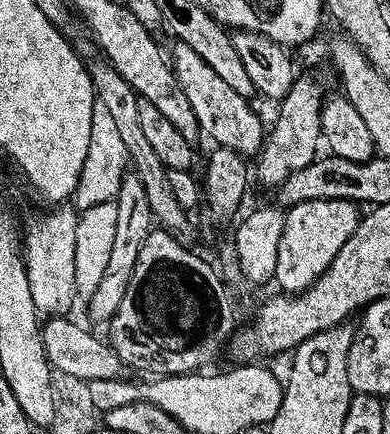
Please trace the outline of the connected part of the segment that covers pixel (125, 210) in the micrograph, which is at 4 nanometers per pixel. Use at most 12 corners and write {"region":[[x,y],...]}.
{"region":[[124,174],[113,249],[97,292],[85,302],[106,327],[129,288],[137,252],[153,229],[149,199]]}

